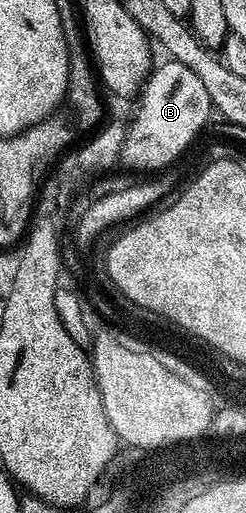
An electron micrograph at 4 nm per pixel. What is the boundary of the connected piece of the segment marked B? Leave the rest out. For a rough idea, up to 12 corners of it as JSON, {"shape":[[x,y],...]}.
{"shape":[[153,67],[120,162],[170,168],[212,115],[200,76]]}

